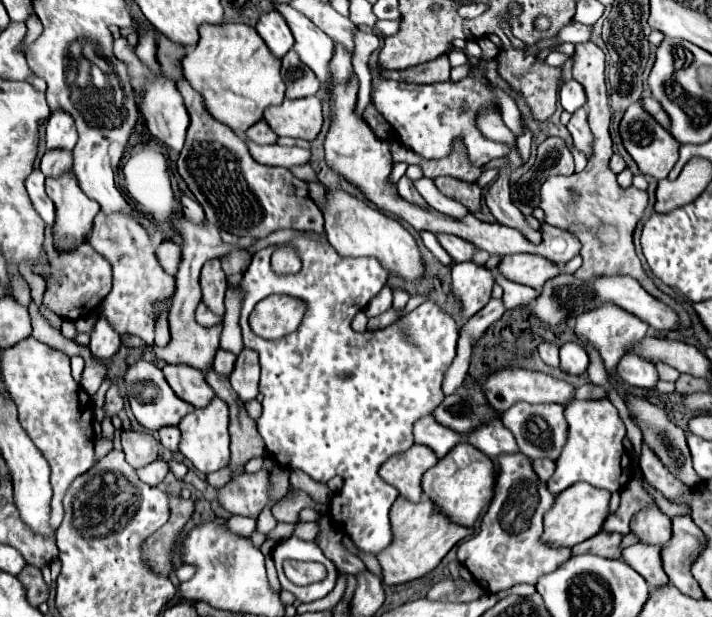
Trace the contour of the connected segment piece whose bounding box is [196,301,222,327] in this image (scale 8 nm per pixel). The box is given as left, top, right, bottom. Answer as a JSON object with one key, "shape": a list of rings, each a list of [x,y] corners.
{"shape":[[[200,301],[200,305],[198,305],[198,309],[196,309],[196,321],[200,323],[200,325],[204,325],[204,327],[212,327],[212,325],[218,325],[218,323],[222,323],[222,317],[218,317],[218,315],[214,315],[202,301]]]}

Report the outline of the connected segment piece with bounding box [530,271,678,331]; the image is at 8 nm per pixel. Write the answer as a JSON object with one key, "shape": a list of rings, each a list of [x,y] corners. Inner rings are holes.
{"shape":[[[558,273],[558,277],[552,277],[550,281],[546,281],[546,285],[542,285],[540,295],[534,299],[534,303],[530,303],[530,313],[540,319],[542,323],[546,323],[548,327],[560,327],[562,323],[566,323],[570,317],[578,317],[580,313],[592,311],[600,305],[618,305],[620,309],[636,315],[638,319],[646,321],[650,327],[658,329],[658,331],[672,331],[678,325],[678,317],[676,313],[666,307],[664,303],[660,303],[658,299],[654,299],[650,293],[646,293],[640,283],[636,279],[632,279],[630,275],[602,275],[602,277],[594,277],[588,281],[576,279],[570,273]]]}

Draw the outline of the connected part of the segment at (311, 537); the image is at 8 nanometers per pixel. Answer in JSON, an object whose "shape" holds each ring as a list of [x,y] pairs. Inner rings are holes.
{"shape":[[[296,523],[294,535],[304,541],[316,541],[320,535],[320,525],[318,523]]]}

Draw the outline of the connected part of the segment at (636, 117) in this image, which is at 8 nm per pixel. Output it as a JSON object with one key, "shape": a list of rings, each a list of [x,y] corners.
{"shape":[[[640,101],[630,105],[630,109],[624,113],[620,121],[620,137],[624,141],[624,149],[630,153],[630,157],[636,161],[638,169],[644,175],[652,175],[654,179],[666,179],[670,169],[678,161],[678,141],[640,107]]]}

